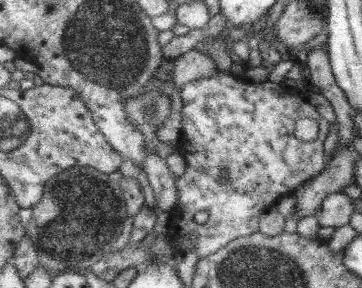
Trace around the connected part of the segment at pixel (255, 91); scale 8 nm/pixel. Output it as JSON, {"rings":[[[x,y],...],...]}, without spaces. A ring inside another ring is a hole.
{"rings":[[[218,67],[217,70],[215,76],[192,80],[181,89],[182,138],[178,142],[177,151],[187,161],[187,168],[176,180],[178,201],[169,211],[171,220],[167,229],[167,235],[175,239],[177,251],[181,254],[189,248],[189,235],[195,233],[195,251],[199,259],[216,254],[232,240],[258,232],[262,212],[274,205],[278,197],[299,191],[305,181],[316,177],[325,168],[327,161],[323,143],[331,126],[305,95],[294,96],[282,83],[270,82],[268,79],[252,83]],[[304,117],[318,124],[319,136],[314,141],[298,141],[293,134],[296,120]],[[198,211],[208,213],[205,224],[194,221],[193,217]]]}

